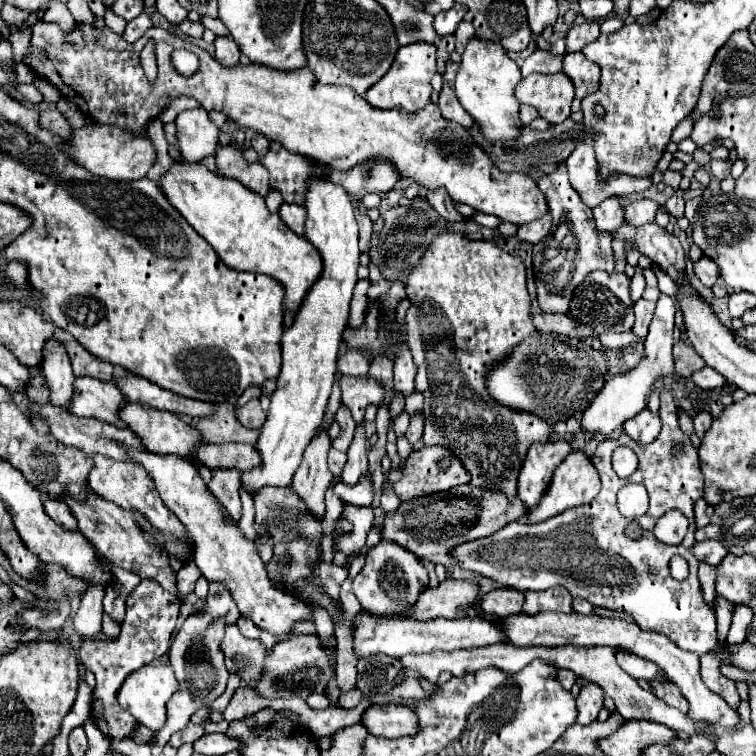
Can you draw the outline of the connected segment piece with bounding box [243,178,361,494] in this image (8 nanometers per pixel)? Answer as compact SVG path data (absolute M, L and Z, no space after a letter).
M313 178L305 194L305 208L305 238L319 250L323 258L323 272L309 288L305 300L301 300L293 324L281 338L283 366L277 378L277 390L271 396L267 420L257 442L263 464L243 472L243 484L251 494L263 486L289 486L297 464L301 464L305 446L323 422L337 372L337 352L343 330L347 326L353 288L359 280L357 268L361 252L357 246L357 222L347 192L325 178Z

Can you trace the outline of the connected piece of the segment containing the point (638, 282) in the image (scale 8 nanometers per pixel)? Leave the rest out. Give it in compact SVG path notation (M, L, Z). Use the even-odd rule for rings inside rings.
M637 272L637 274L633 276L633 280L631 280L631 300L637 302L637 300L641 298L643 290L645 290L645 278L643 278L643 274Z

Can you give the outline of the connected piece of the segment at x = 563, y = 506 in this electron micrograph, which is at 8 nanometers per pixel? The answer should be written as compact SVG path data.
M571 452L555 470L553 474L553 480L551 480L551 486L547 488L543 500L539 502L539 506L531 508L529 510L529 516L525 516L525 520L529 524L535 524L535 522L543 522L551 516L557 516L561 512L565 512L567 508L575 508L575 506L581 506L581 504L589 504L597 494L599 494L599 488L601 488L601 480L597 476L597 470L593 468L593 462L591 458L587 458L583 452Z

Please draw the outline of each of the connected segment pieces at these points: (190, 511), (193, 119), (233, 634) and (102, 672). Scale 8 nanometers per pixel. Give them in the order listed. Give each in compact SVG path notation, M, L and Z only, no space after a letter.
M131 450L129 454L151 474L165 506L189 530L191 538L195 540L195 564L199 566L201 574L209 582L225 584L241 616L251 618L257 624L257 628L273 636L291 636L295 624L313 620L313 610L305 602L301 602L299 598L287 592L277 590L269 582L265 564L261 562L255 544L247 540L241 534L239 526L227 518L225 508L213 498L213 494L209 494L191 460L181 456L171 456L171 454L161 456L161 454L135 452L135 450Z
M185 110L177 116L179 150L185 160L199 162L215 154L219 146L219 128L209 120L207 110Z
M237 624L225 626L225 636L221 642L221 650L225 654L225 664L229 672L239 672L245 684L253 686L255 680L261 678L261 670L267 658L267 650L259 640L245 638Z
M141 580L141 584L129 594L127 598L127 614L121 624L121 634L115 640L85 640L79 650L81 664L95 674L95 690L93 690L93 708L91 718L97 724L97 728L105 736L113 738L127 738L137 728L137 720L129 716L119 704L117 704L117 690L121 688L123 680L137 668L153 662L155 658L161 658L171 644L171 634L177 624L181 602L165 592L161 584L155 580Z

